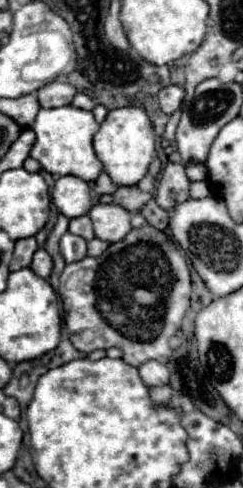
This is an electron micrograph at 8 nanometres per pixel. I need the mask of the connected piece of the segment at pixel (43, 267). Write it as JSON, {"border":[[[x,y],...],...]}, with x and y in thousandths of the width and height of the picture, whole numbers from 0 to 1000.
{"border":[[[152,510],[152,514],[144,514],[144,523],[136,523],[136,539],[128,539],[128,551],[136,551],[160,568],[202,572],[210,551],[218,551],[218,535],[210,535],[210,527],[193,523],[185,510]]]}

